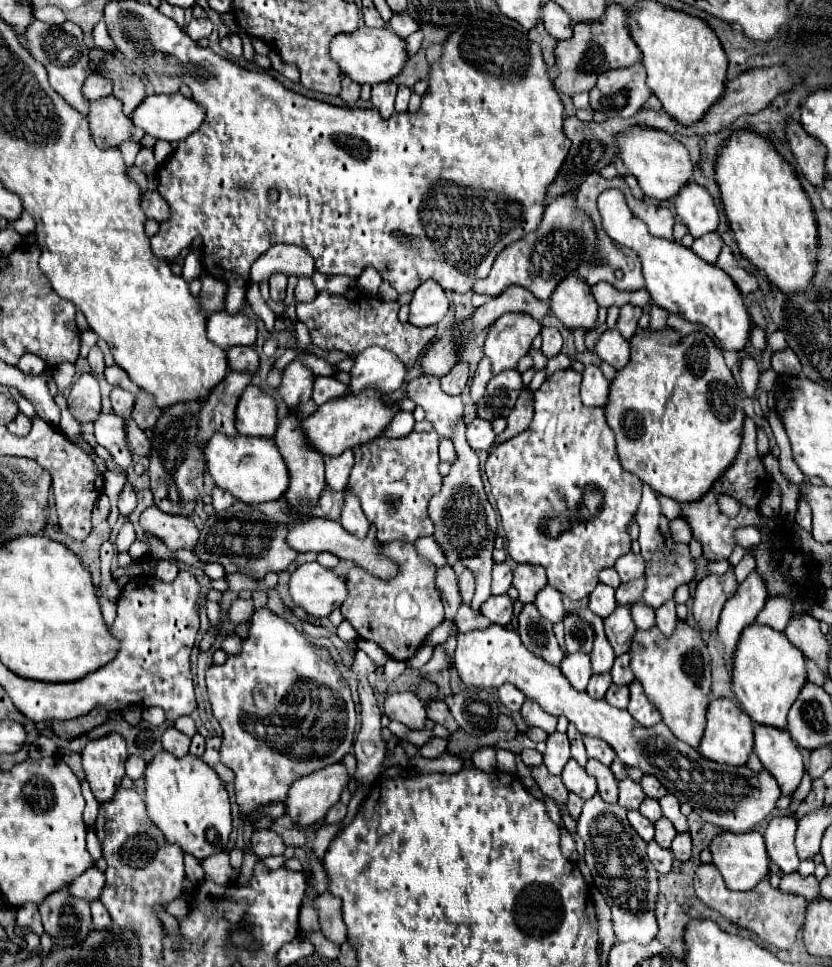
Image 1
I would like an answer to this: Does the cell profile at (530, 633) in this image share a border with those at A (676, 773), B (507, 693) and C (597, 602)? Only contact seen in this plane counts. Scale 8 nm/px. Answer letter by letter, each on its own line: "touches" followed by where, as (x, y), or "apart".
A: touches (533, 652)
B: apart
C: apart

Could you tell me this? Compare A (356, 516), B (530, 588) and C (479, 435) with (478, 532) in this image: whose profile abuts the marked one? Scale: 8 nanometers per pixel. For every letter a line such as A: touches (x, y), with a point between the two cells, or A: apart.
A: apart
B: apart
C: touches (467, 440)

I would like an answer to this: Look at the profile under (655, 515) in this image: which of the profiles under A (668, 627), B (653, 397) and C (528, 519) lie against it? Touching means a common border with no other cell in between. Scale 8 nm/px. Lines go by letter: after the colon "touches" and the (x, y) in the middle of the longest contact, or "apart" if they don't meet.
A: touches (663, 603)
B: touches (651, 488)
C: touches (639, 500)

